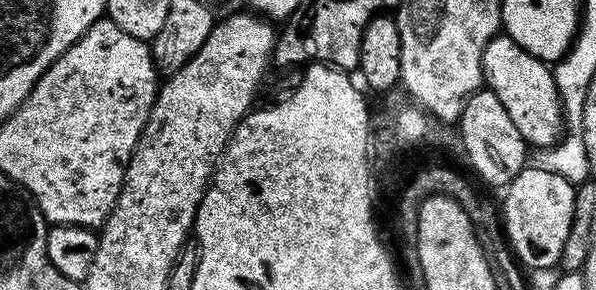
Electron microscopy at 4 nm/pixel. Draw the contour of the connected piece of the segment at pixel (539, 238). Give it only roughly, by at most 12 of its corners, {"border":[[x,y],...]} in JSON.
{"border":[[526,166],[504,228],[528,268],[560,263],[577,185]]}

